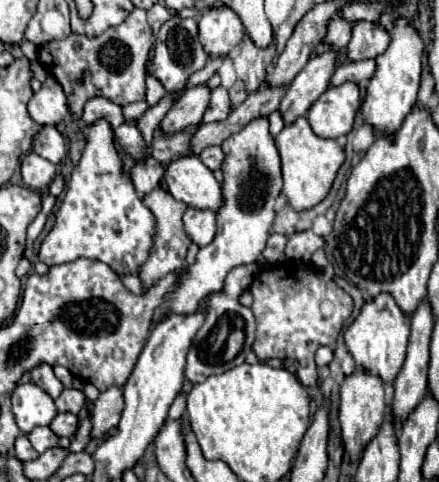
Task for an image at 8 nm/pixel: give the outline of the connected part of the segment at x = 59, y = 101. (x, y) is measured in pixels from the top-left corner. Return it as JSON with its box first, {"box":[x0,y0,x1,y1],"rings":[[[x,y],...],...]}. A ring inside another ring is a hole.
{"box":[27,77,69,125],"rings":[[[47,77],[41,89],[33,93],[33,97],[27,103],[27,111],[31,119],[39,125],[57,125],[69,113],[67,97],[63,89],[59,89],[55,77]]]}

